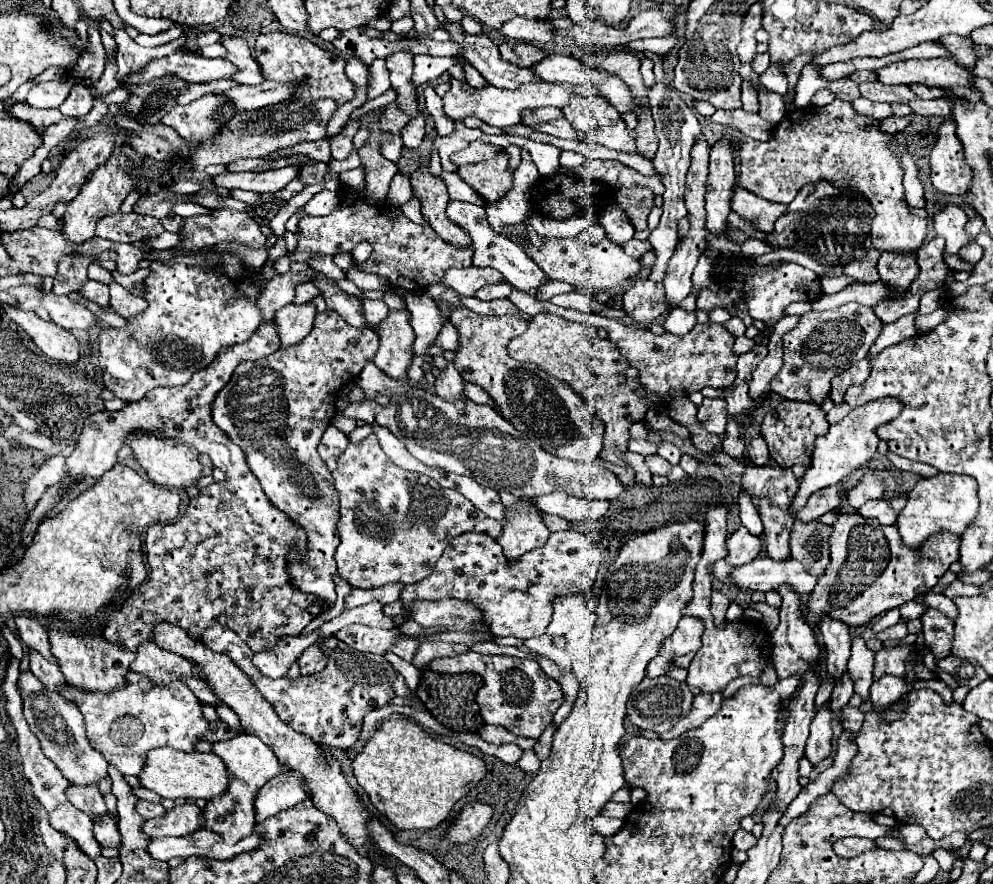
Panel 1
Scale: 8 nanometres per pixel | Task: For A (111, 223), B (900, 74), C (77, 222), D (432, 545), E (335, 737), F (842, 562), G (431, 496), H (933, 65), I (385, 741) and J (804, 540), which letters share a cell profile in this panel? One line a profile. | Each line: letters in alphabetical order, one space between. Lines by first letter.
A
B H
C
D G
E
F
I
J

